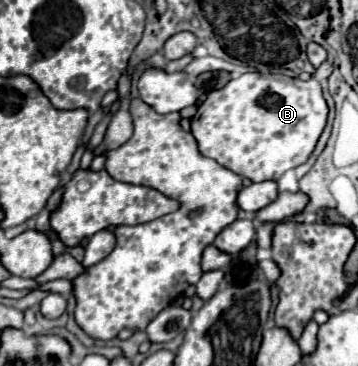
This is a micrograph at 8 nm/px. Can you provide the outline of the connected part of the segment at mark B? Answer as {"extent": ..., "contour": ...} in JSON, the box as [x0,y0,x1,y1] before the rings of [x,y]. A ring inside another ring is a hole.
{"extent":[191,61,333,183],"contour":[[[325,61],[309,81],[299,81],[295,77],[265,77],[261,73],[245,73],[239,79],[231,79],[223,89],[211,91],[207,99],[199,105],[197,115],[191,119],[191,133],[199,143],[199,151],[205,157],[215,159],[233,173],[247,177],[255,183],[277,181],[285,171],[305,163],[313,153],[319,135],[327,123],[327,101],[321,91],[321,81],[327,79],[333,65]]]}

